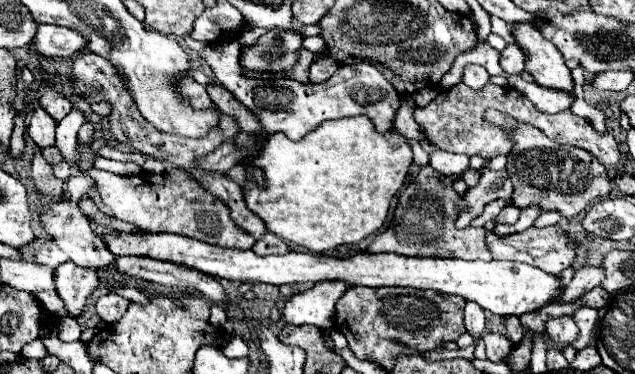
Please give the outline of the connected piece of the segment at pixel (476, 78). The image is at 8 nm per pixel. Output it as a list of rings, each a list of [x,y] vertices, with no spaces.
[[[469,64],[465,66],[465,76],[463,76],[463,82],[473,88],[473,90],[481,90],[487,82],[489,82],[489,72],[483,68],[483,66],[477,66],[477,64]]]

